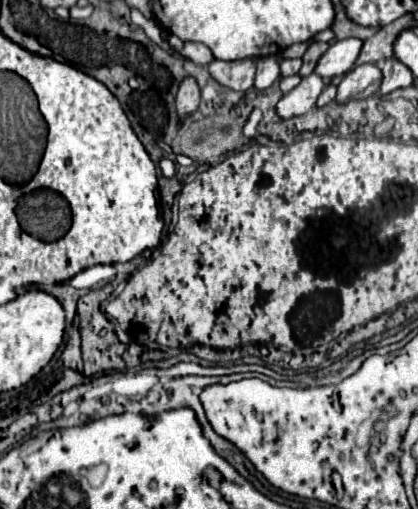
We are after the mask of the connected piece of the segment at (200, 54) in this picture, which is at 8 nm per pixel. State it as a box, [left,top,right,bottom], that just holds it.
[182,42,214,64]

